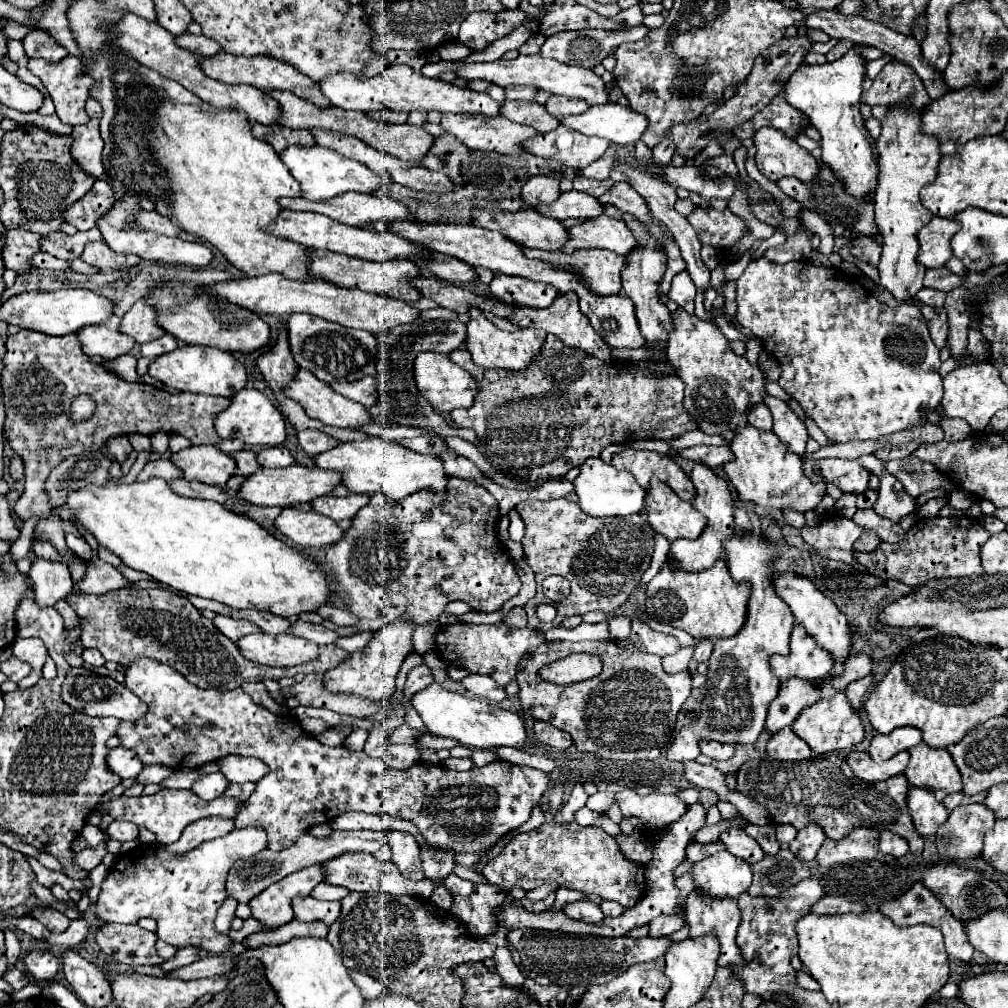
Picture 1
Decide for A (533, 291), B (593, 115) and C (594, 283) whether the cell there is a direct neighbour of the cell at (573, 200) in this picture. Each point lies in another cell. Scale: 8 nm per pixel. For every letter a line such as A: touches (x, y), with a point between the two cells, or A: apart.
A: apart
B: apart
C: apart

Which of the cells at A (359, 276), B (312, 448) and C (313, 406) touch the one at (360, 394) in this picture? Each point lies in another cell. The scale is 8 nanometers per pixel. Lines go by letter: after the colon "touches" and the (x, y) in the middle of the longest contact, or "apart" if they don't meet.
A: apart
B: apart
C: touches (347, 397)

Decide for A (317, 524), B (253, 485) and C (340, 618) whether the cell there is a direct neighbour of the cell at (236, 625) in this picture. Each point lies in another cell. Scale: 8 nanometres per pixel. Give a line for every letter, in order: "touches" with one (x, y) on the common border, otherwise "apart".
A: apart
B: apart
C: apart

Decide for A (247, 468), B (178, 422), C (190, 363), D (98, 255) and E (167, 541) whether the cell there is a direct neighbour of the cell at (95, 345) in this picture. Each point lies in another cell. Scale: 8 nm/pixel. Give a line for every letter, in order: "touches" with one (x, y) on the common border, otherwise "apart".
A: apart
B: touches (81, 345)
C: apart
D: apart
E: apart

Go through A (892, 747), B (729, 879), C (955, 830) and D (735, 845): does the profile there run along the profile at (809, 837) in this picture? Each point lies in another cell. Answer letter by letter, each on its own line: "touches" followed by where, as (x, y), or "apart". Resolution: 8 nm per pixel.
A: apart
B: apart
C: apart
D: apart

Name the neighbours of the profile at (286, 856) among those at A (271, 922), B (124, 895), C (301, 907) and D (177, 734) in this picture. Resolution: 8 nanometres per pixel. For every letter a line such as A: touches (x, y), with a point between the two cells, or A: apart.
A: touches (283, 878)
B: touches (234, 865)
C: apart
D: touches (288, 846)

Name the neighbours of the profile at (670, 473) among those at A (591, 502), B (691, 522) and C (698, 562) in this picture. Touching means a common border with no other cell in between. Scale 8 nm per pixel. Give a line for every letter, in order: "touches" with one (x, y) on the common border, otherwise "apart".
A: touches (630, 473)
B: touches (670, 487)
C: touches (693, 486)

